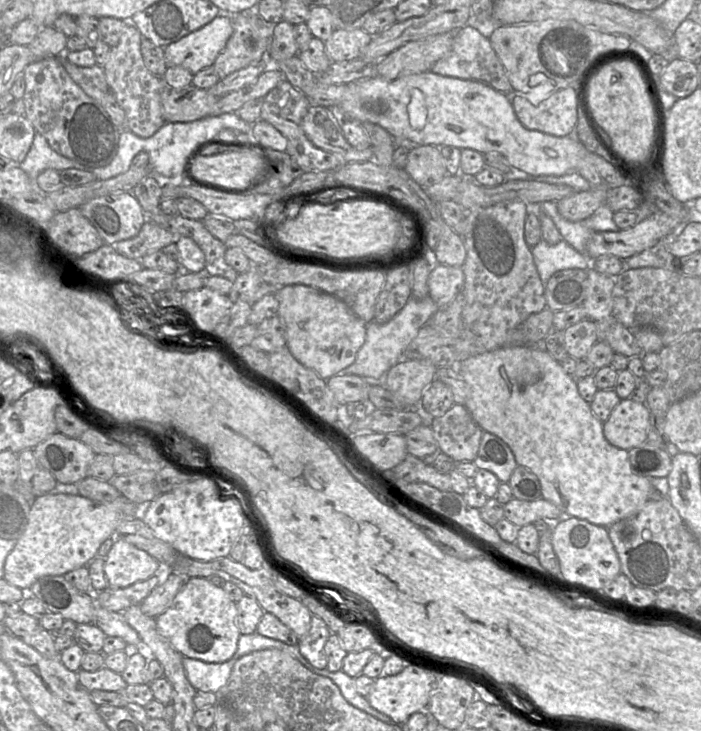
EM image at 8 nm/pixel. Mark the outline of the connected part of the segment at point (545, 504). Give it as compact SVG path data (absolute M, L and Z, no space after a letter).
M543 498L535 501L512 499L504 505L504 519L518 527L534 524L539 519L554 523L563 516L560 508Z

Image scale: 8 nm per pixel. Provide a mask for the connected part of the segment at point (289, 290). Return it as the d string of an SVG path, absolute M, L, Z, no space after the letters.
M286 285L275 289L279 308L277 315L284 323L286 347L291 354L304 366L314 370L322 379L337 375L353 364L356 354L366 338L366 325L342 300L321 290L302 285Z

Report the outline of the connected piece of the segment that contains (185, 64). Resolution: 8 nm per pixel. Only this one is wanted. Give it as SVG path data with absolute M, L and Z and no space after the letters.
M217 16L202 28L162 47L167 68L180 66L194 75L212 66L226 47L232 33L231 20L228 17Z

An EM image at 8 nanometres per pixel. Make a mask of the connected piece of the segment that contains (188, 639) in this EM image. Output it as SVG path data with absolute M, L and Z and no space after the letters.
M205 577L186 578L172 604L155 618L157 631L165 637L183 657L208 663L230 660L241 635L236 624L237 603L220 587Z

